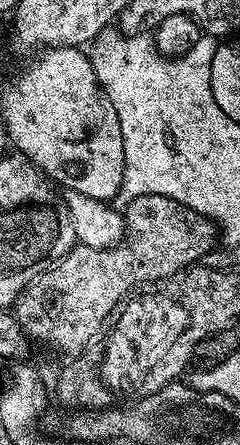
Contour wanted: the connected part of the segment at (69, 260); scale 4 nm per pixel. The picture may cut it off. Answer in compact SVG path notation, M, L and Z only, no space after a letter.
M134 196L128 201L129 209L124 209L125 235L123 246L112 248L92 248L86 244L77 244L68 254L49 268L39 274L30 282L33 288L97 288L101 292L109 292L109 288L130 288L140 286L146 282L162 280L183 272L198 263L213 248L213 239L219 236L218 229L213 221L208 220L187 206L175 202L166 196Z

